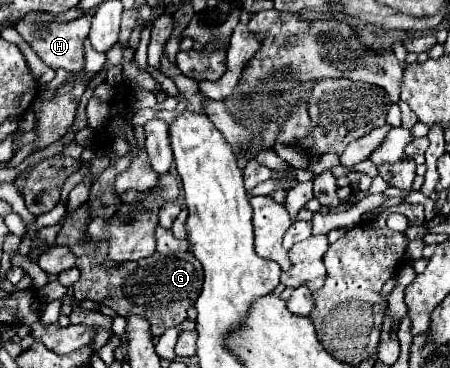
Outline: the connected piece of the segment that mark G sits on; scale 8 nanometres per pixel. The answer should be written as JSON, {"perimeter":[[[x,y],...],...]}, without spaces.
{"perimeter":[[[86,203],[80,205],[74,213],[64,217],[62,229],[56,237],[56,245],[66,245],[76,255],[76,267],[80,271],[80,279],[74,283],[74,297],[78,301],[90,299],[98,305],[112,307],[118,315],[130,317],[138,315],[150,321],[150,333],[154,337],[162,335],[166,329],[180,325],[186,321],[186,311],[194,305],[196,297],[202,289],[202,265],[190,253],[154,253],[140,261],[128,261],[124,265],[110,265],[103,258],[103,252],[108,251],[108,243],[94,243],[82,247],[82,233],[90,221]]]}

